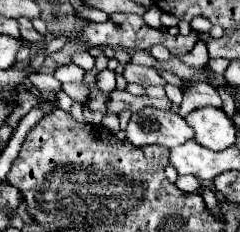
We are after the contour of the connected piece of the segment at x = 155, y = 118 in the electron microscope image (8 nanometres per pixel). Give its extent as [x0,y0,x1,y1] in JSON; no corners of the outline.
[127,108,195,148]

